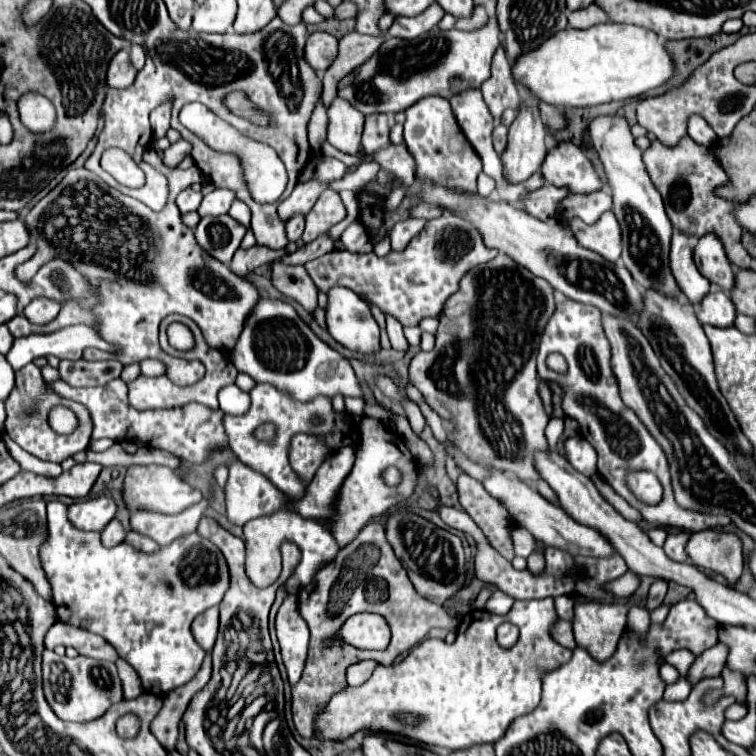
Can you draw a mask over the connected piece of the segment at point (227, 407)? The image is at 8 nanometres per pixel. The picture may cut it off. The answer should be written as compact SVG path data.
M228 385L218 393L220 409L226 415L244 415L250 409L250 395L240 391L236 385Z

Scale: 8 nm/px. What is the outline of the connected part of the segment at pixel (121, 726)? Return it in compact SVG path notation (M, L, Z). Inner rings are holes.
M124 715L124 717L118 719L116 725L118 725L118 733L122 737L134 737L140 729L140 721L138 721L136 715Z

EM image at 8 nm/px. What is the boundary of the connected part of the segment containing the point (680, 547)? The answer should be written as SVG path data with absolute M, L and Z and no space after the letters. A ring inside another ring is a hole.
M672 533L672 535L668 535L666 537L666 543L664 543L664 551L666 551L666 555L670 557L670 559L674 559L674 561L688 561L688 557L686 557L686 543L688 543L688 533L684 535L684 533Z

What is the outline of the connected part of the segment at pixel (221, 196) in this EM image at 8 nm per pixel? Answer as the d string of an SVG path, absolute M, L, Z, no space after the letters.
M214 189L212 193L208 193L200 207L198 207L198 215L206 217L206 215L222 215L228 213L230 203L234 201L234 193L228 189Z

